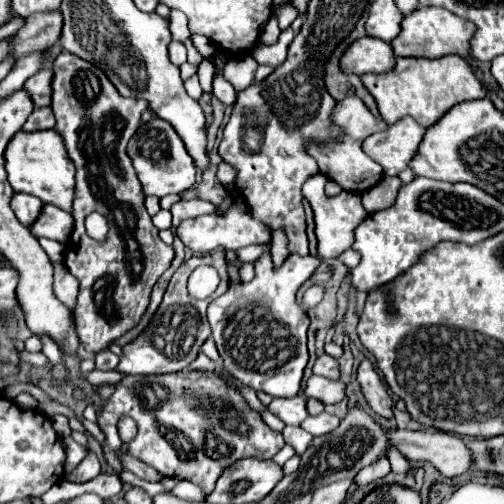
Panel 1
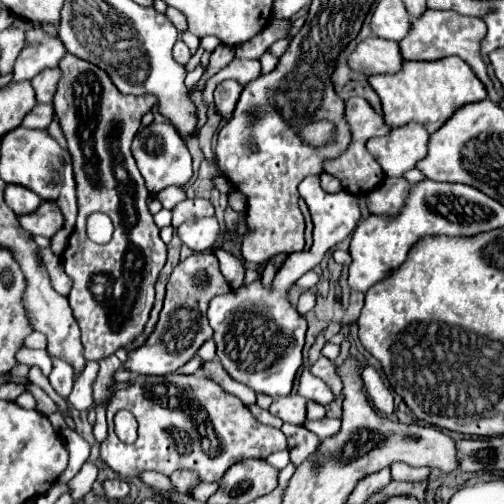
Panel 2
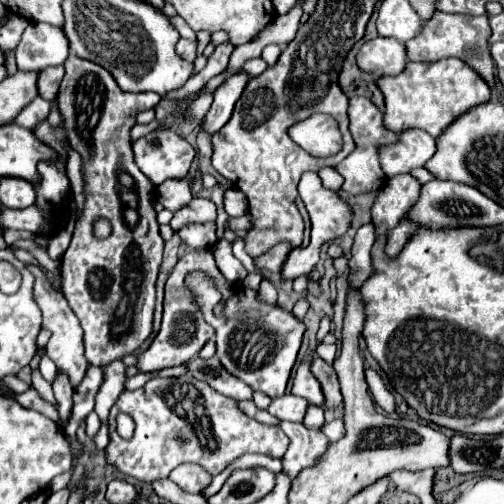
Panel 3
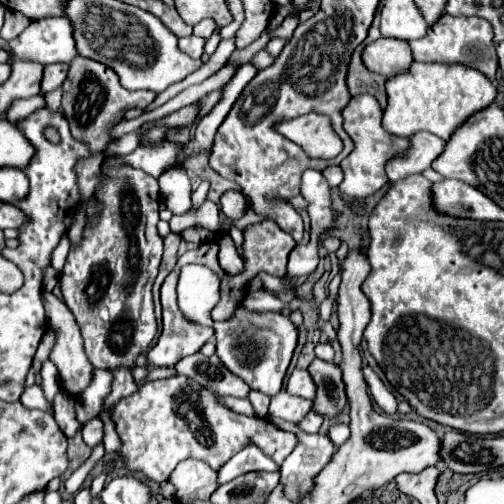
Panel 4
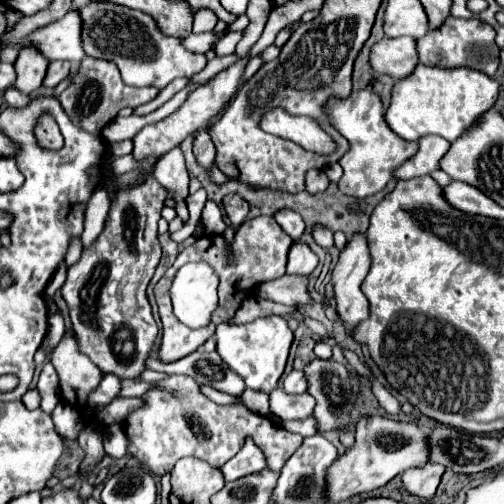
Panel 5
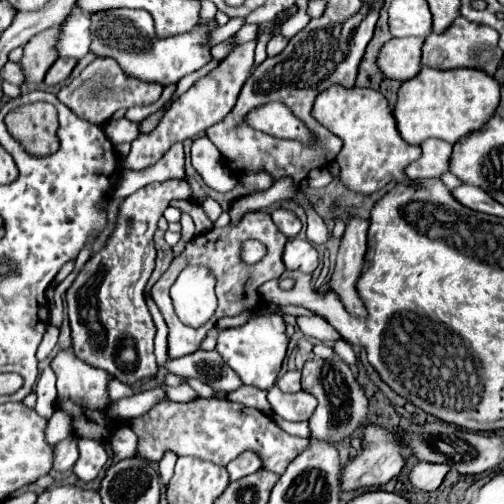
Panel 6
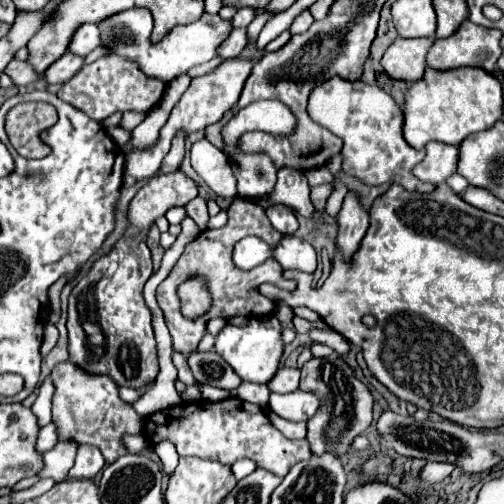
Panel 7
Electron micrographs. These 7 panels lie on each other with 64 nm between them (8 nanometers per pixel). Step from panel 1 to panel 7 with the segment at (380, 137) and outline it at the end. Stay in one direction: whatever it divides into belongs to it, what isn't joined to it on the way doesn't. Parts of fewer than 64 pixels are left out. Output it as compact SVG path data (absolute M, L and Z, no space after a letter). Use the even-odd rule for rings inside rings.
M428 144L426 158L416 166L416 176L422 182L442 184L452 174L456 174L458 164L458 146L448 144Z

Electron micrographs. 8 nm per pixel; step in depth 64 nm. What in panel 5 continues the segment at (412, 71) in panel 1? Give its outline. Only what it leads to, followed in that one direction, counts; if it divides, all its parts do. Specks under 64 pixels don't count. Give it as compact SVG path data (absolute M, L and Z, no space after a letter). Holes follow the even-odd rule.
M418 64L416 70L408 78L396 82L396 86L392 90L392 104L386 112L386 120L396 134L400 134L404 140L410 140L410 142L416 142L416 140L420 140L422 136L428 136L428 134L436 134L436 136L446 138L448 142L454 142L484 112L488 112L494 106L496 98L498 98L498 82L492 80L490 76L484 76L484 72L478 72L478 70L472 70L472 68L446 70L446 68Z

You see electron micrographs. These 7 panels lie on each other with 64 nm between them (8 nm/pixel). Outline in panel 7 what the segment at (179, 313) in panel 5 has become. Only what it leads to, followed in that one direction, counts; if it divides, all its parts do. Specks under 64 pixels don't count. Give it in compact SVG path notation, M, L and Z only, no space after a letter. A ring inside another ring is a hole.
M188 278L178 288L180 302L182 302L182 314L186 318L196 318L204 314L210 308L210 294L200 278Z

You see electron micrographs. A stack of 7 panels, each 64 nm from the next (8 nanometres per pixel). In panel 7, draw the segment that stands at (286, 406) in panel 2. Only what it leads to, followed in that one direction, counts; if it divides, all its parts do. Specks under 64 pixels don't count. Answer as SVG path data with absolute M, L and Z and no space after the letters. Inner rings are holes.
M294 390L290 394L270 394L270 410L292 422L306 422L316 414L320 398L314 392Z

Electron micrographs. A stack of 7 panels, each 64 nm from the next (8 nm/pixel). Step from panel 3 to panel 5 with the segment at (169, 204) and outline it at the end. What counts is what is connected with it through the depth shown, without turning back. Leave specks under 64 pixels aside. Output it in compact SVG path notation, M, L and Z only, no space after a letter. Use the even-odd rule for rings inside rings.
M172 148L168 154L164 154L152 168L152 176L166 186L168 190L176 192L174 200L178 202L176 212L178 216L188 222L188 208L186 208L186 196L188 196L188 172L184 166L184 156L180 148Z

